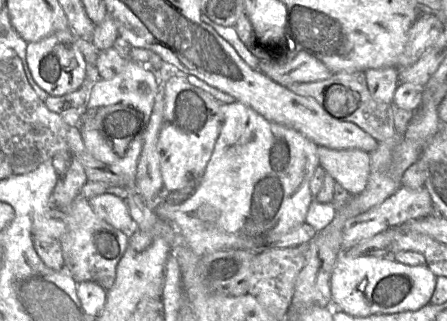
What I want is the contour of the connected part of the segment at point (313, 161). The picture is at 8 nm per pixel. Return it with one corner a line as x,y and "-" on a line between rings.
234,101
222,104
222,125
203,176
183,202
161,204
156,213
169,219
185,238
190,248
205,261
205,253
223,249
245,249
261,252
271,247
282,235
305,223
308,208
314,199
310,181
318,166
318,145
300,132
271,122
251,107

